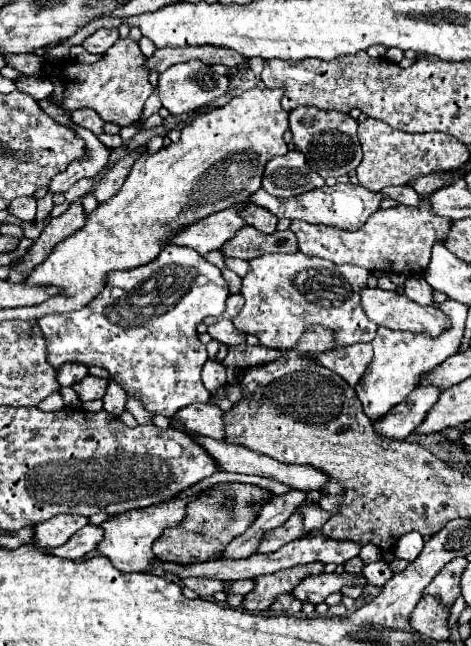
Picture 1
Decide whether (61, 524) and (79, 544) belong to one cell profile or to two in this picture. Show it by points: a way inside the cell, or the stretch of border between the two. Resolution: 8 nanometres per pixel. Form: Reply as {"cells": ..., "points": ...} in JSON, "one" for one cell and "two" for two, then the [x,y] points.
{"cells":"two","points":[[45,551],[64,545],[68,539],[72,538],[72,535],[75,535],[82,527],[88,524]]}

